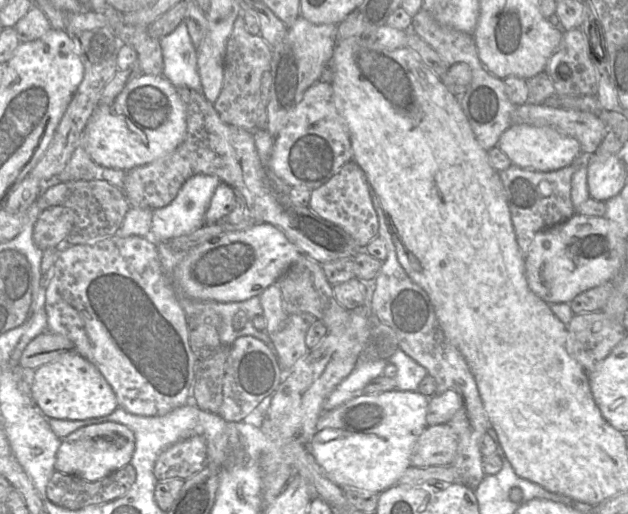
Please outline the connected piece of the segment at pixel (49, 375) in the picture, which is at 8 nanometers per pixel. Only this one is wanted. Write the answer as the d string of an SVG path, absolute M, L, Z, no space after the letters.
M77 352L63 354L34 370L31 398L47 419L85 420L109 415L119 406L97 367Z

